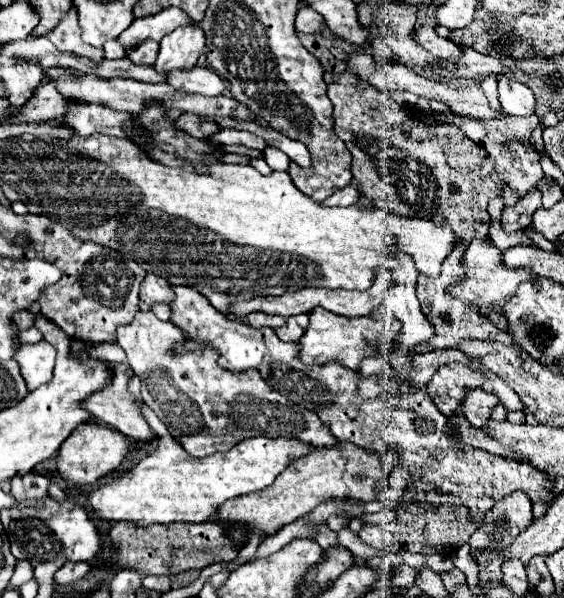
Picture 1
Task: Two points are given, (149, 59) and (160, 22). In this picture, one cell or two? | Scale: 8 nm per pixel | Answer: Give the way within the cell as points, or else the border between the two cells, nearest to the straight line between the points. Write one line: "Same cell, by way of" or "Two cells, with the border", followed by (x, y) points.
Two cells, with the border (126, 52), (130, 51), (133, 47), (140, 45), (141, 43), (143, 43), (143, 41), (153, 40), (160, 42)

